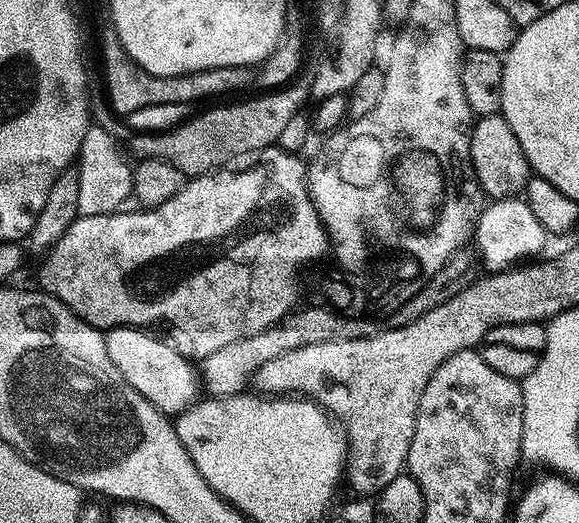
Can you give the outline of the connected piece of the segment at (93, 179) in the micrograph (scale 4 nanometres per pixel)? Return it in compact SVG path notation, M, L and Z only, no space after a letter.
M91 125L84 133L84 141L78 150L76 160L76 170L78 172L78 185L80 193L78 194L78 214L79 215L113 215L115 211L123 206L122 203L127 198L131 198L134 189L134 172L129 158L118 148L119 140L113 135L107 133L102 126Z

